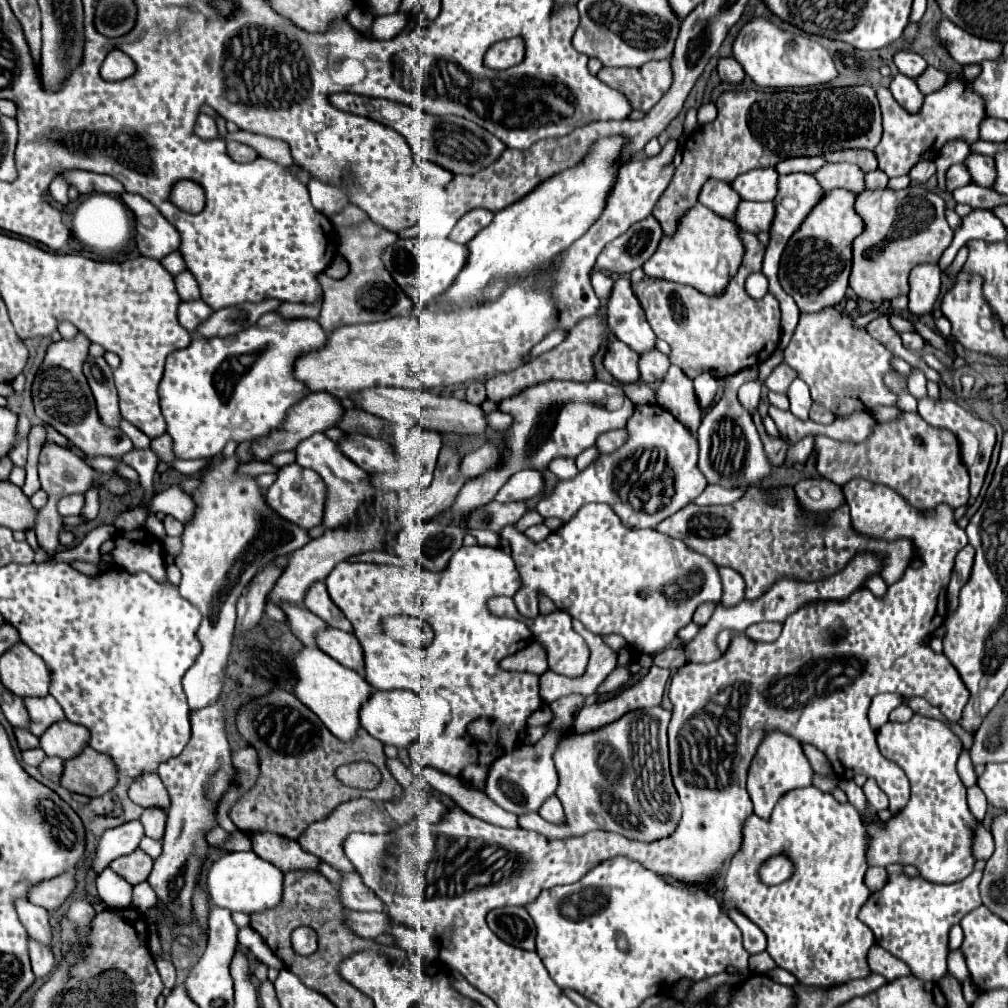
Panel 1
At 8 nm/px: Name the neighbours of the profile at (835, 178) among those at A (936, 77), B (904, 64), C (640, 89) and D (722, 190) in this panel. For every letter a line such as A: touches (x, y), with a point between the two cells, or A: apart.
A: apart
B: apart
C: apart
D: apart

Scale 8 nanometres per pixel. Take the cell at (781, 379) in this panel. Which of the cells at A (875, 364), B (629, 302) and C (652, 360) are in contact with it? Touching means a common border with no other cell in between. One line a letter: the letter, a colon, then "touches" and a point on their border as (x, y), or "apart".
A: touches (791, 367)
B: apart
C: apart

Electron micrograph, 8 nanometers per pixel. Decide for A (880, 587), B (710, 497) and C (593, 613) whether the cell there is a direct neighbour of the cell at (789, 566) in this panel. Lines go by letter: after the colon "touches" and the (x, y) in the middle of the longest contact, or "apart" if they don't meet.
A: touches (883, 580)
B: touches (723, 504)
C: touches (687, 546)

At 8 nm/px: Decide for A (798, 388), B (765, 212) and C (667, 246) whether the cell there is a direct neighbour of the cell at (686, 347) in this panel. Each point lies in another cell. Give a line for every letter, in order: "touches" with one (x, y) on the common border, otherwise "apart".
A: apart
B: touches (750, 232)
C: touches (698, 289)

